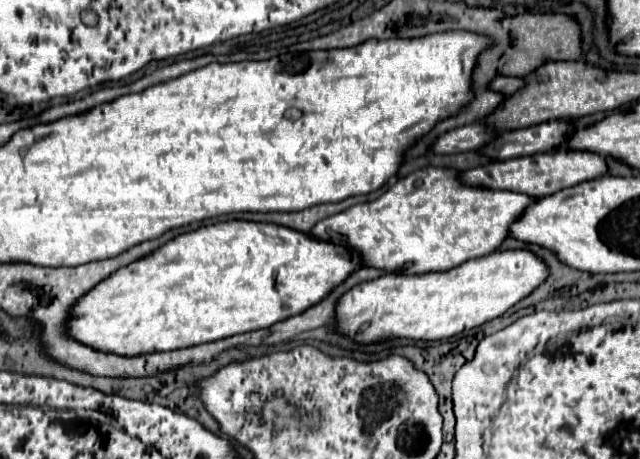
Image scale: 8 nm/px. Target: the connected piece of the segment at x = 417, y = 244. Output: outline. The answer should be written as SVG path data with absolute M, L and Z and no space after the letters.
M427 166L427 168L421 168L401 180L397 180L393 186L389 186L389 190L385 194L381 194L377 200L373 202L365 202L365 204L357 204L357 206L351 206L349 210L345 212L339 212L335 216L329 216L321 222L317 222L317 226L311 230L311 236L317 238L317 240L327 240L327 242L335 242L339 246L347 246L349 250L355 250L361 258L361 266L367 266L367 268L377 268L377 270L385 270L385 272L393 272L393 274L425 274L425 272L443 272L443 270L449 270L449 268L455 268L471 258L479 258L479 256L487 256L491 254L493 250L499 248L499 242L503 242L507 236L509 236L509 226L511 222L515 222L523 210L533 204L535 198L527 196L527 194L517 194L517 192L505 192L505 190L485 190L485 188L471 188L471 186L465 186L457 180L457 170L445 170L445 168L433 168L433 166Z

